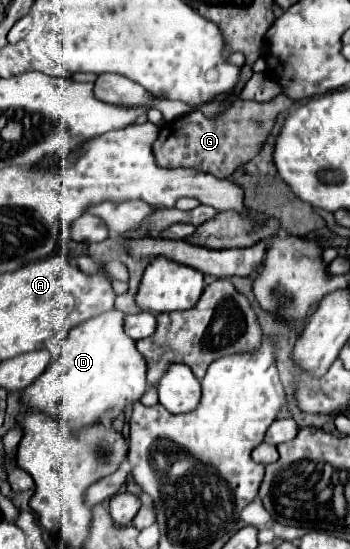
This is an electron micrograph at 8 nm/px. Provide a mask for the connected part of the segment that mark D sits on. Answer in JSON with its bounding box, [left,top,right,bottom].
[24,309,146,429]

